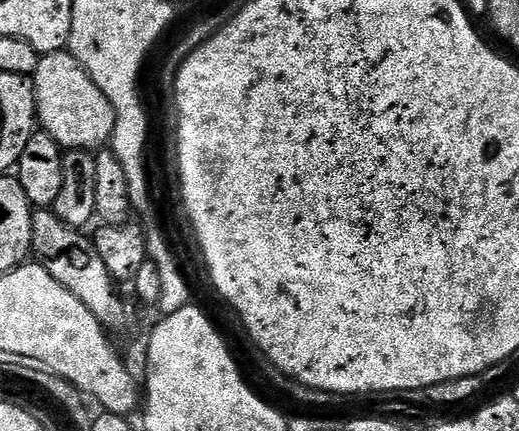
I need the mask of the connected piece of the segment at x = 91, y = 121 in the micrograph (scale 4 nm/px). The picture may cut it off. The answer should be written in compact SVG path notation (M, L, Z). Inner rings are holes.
M68 52L42 57L31 76L33 91L37 93L37 120L40 129L61 145L62 151L87 150L96 152L112 139L115 112L103 92L91 80L79 60Z

